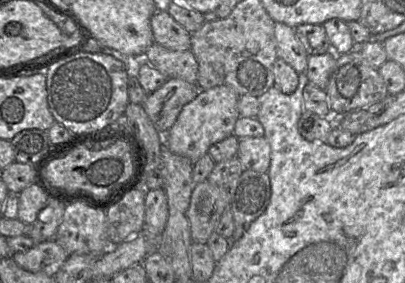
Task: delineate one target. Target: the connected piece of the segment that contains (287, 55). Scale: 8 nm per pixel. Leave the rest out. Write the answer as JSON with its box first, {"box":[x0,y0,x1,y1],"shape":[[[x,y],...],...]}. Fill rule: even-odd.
{"box":[275,22,309,73],"shape":[[[275,22],[277,56],[288,63],[298,73],[306,73],[309,54],[296,35],[295,28]]]}

